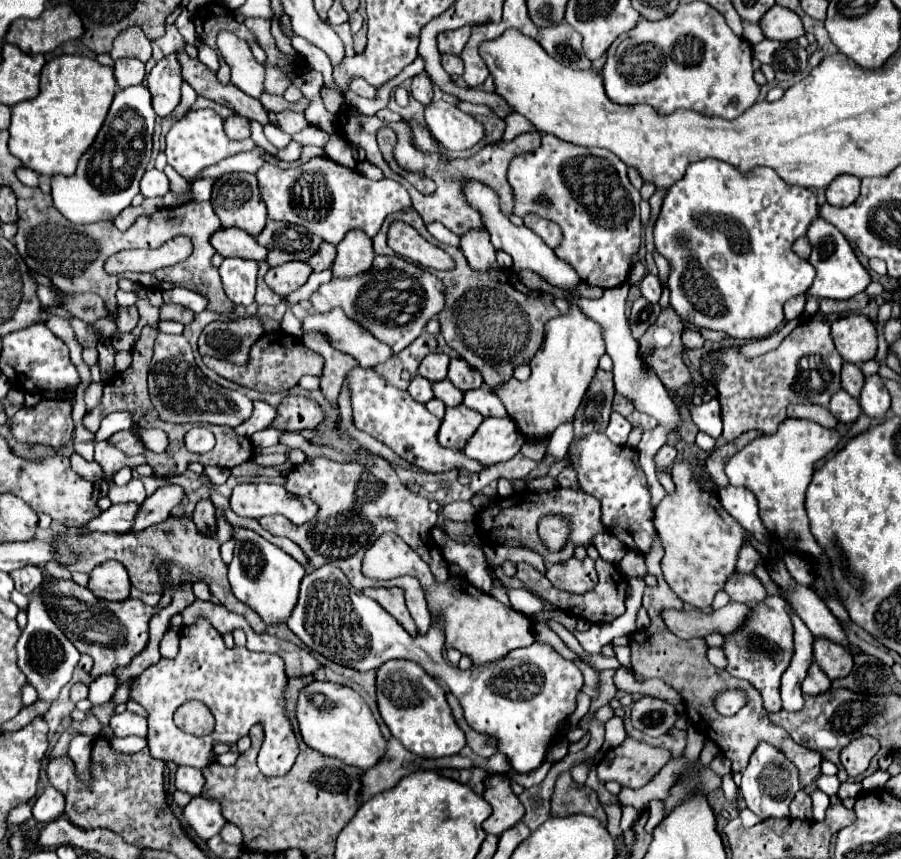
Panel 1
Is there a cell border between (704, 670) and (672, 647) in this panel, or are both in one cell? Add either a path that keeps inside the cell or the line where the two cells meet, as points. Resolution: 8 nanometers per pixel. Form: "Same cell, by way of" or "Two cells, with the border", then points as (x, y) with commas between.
Same cell, by way of (688, 657)

